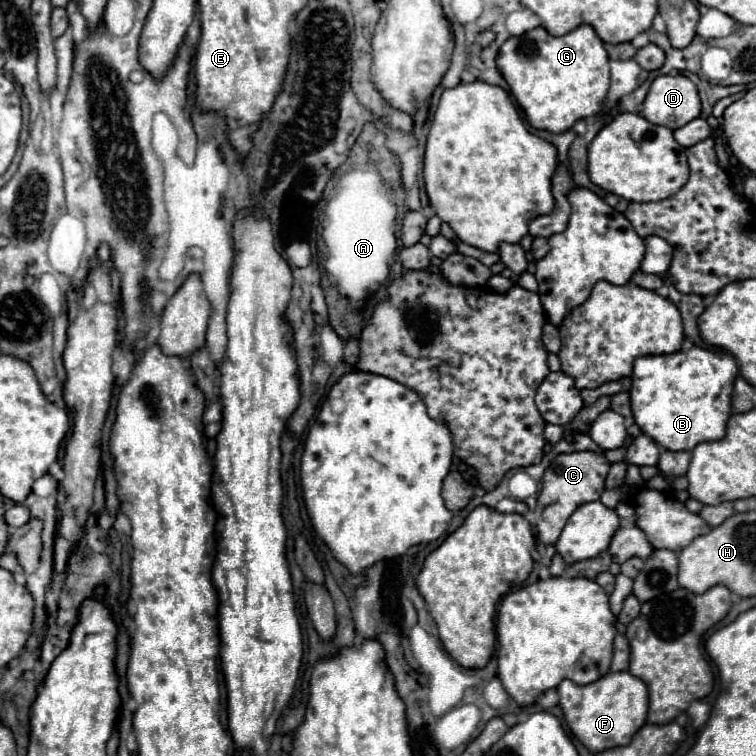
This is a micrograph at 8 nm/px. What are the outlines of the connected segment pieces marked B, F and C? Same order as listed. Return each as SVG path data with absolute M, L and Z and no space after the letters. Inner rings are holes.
M700 346L660 356L640 356L634 362L630 388L634 420L644 434L650 434L650 438L666 450L692 450L698 442L718 440L726 434L726 422L732 414L732 388L736 376L738 364L732 354L714 354Z
M608 672L592 684L578 686L572 680L558 684L560 706L570 732L590 750L602 752L614 746L626 746L632 736L646 724L648 716L648 688L630 672Z
M572 452L572 454L560 454L554 458L552 466L544 472L542 492L538 496L540 506L544 506L538 520L538 540L542 544L556 544L570 514L580 504L600 498L608 470L610 470L610 462L604 458L604 454L598 454L598 452Z

